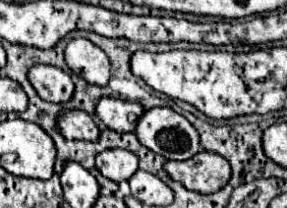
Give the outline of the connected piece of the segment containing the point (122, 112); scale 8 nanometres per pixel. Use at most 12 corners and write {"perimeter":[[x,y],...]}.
{"perimeter":[[101,98],[95,116],[113,132],[133,132],[145,108]]}

